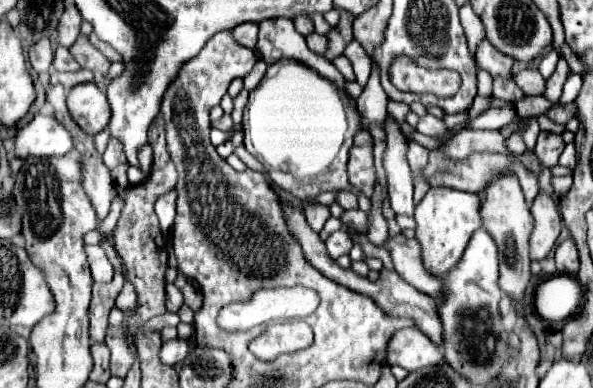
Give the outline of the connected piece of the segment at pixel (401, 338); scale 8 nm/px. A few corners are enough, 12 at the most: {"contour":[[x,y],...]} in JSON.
{"contour":[[417,328],[395,332],[389,364],[415,372],[443,360]]}

